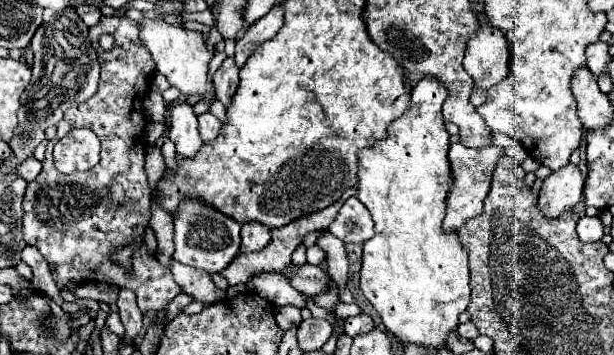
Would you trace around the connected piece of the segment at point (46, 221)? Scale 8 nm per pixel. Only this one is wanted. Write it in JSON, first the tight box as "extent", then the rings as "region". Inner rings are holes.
{"extent":[22,16,182,318],"region":[[[102,16],[102,20],[100,20],[100,24],[96,24],[96,26],[92,26],[92,28],[90,28],[90,42],[92,42],[92,46],[94,46],[94,50],[96,50],[96,54],[98,54],[98,62],[100,62],[100,68],[102,68],[102,72],[100,72],[100,82],[98,82],[98,90],[96,90],[96,94],[94,94],[94,96],[92,96],[92,98],[90,98],[90,100],[86,100],[86,102],[82,102],[82,104],[74,104],[74,106],[72,106],[72,108],[68,108],[68,110],[66,110],[66,112],[64,112],[64,118],[62,118],[62,120],[60,120],[60,122],[58,122],[58,134],[56,134],[56,138],[54,138],[54,140],[50,140],[50,142],[48,142],[48,144],[46,144],[46,160],[44,160],[44,162],[42,162],[42,172],[40,172],[40,174],[38,174],[38,176],[36,176],[36,180],[34,180],[34,182],[30,182],[30,184],[28,184],[28,188],[26,188],[26,194],[24,194],[24,218],[22,218],[22,234],[24,234],[24,240],[26,240],[26,244],[30,244],[30,246],[36,246],[36,248],[38,248],[38,250],[40,250],[40,252],[42,252],[42,256],[44,256],[44,258],[46,258],[46,260],[48,260],[48,262],[50,262],[50,264],[52,264],[52,266],[54,266],[54,268],[56,268],[56,270],[54,270],[54,272],[52,272],[52,276],[54,276],[54,282],[56,282],[56,284],[58,284],[58,288],[62,288],[62,286],[66,286],[66,282],[68,282],[68,280],[74,280],[74,282],[108,282],[108,284],[114,284],[114,286],[118,286],[118,288],[128,288],[128,290],[132,290],[132,292],[134,292],[134,294],[136,294],[136,304],[138,304],[138,308],[140,308],[140,312],[142,312],[142,316],[144,316],[144,318],[148,318],[148,316],[150,316],[150,314],[158,314],[158,312],[162,312],[162,310],[164,310],[164,308],[166,308],[166,304],[168,304],[168,302],[170,302],[170,300],[172,300],[172,298],[174,298],[174,296],[176,296],[176,294],[178,294],[178,292],[182,292],[182,288],[180,288],[180,284],[176,284],[176,282],[174,282],[174,278],[172,278],[172,272],[170,272],[170,268],[168,268],[168,266],[164,266],[164,264],[160,264],[160,262],[158,262],[158,258],[156,258],[156,256],[152,256],[152,254],[150,254],[150,252],[148,252],[148,246],[146,246],[146,242],[142,242],[142,232],[144,232],[144,228],[146,228],[146,226],[148,226],[148,222],[150,222],[150,188],[148,188],[148,182],[146,182],[146,172],[144,172],[144,156],[146,156],[146,150],[144,150],[144,148],[146,148],[146,140],[144,140],[144,134],[142,134],[142,132],[144,132],[144,128],[146,128],[146,122],[148,122],[148,120],[146,120],[146,116],[144,116],[144,110],[142,110],[142,100],[144,100],[144,96],[146,96],[146,94],[148,94],[148,90],[150,90],[150,80],[152,80],[152,74],[154,74],[154,70],[156,70],[156,66],[154,66],[154,60],[152,60],[152,58],[150,58],[150,52],[148,52],[148,50],[146,50],[146,46],[142,46],[142,40],[140,40],[140,38],[138,38],[138,22],[136,22],[136,20],[130,20],[130,18],[126,18],[126,16],[124,16],[124,18],[114,18],[114,16]],[[104,32],[108,32],[108,34],[112,34],[112,36],[114,36],[114,40],[116,40],[116,44],[114,44],[114,48],[112,48],[112,50],[108,50],[108,52],[106,52],[106,50],[102,50],[102,48],[100,48],[100,46],[98,46],[98,36],[100,36],[100,34],[104,34]],[[76,126],[80,126],[80,128],[90,128],[90,130],[92,130],[92,132],[96,132],[96,136],[98,136],[98,138],[100,138],[100,142],[102,142],[102,152],[100,152],[100,162],[98,162],[98,164],[96,164],[96,166],[94,166],[94,168],[90,168],[90,170],[86,170],[86,172],[82,172],[82,174],[70,174],[70,176],[66,176],[66,174],[60,174],[60,172],[58,172],[58,170],[56,170],[56,168],[54,168],[54,162],[52,162],[52,146],[54,146],[54,144],[56,144],[56,140],[60,140],[60,138],[64,138],[64,136],[66,136],[66,134],[68,134],[68,132],[70,132],[70,130],[72,130],[72,128],[76,128]],[[138,240],[140,240],[140,242],[142,242],[142,244],[140,244],[140,248],[138,248],[138,250],[136,250],[136,252],[134,252],[134,254],[132,254],[132,264],[130,264],[130,268],[126,268],[126,266],[120,266],[120,264],[116,264],[116,260],[114,260],[114,252],[118,252],[118,250],[120,250],[120,248],[124,248],[124,246],[130,246],[130,244],[134,244],[134,242],[138,242]]]}

